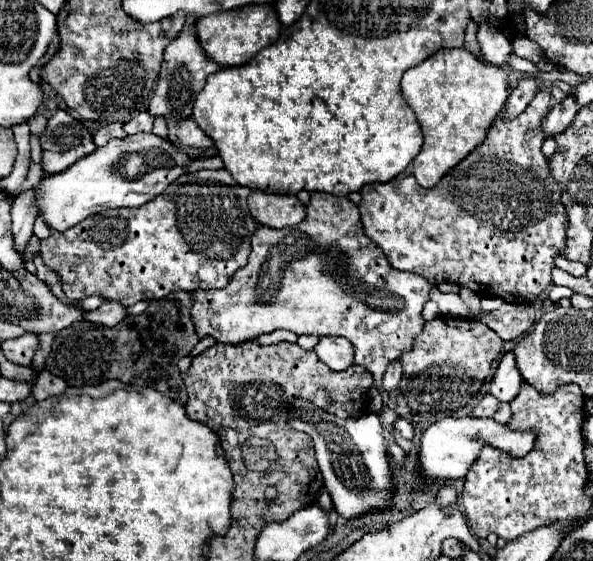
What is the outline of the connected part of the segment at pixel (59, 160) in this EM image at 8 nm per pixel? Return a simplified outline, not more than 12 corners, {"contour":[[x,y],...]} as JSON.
{"contour":[[67,112],[41,134],[43,172],[63,172],[95,144]]}

